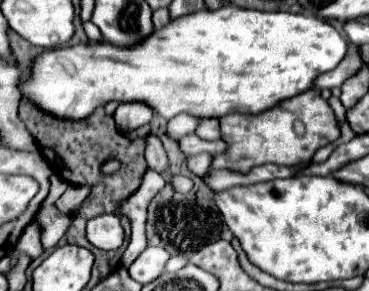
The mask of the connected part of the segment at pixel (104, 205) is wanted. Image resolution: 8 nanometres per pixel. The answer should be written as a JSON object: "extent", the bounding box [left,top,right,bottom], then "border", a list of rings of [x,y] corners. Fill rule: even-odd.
{"extent":[18,98,146,252],"border":[[[28,98],[20,100],[18,108],[20,120],[24,122],[26,130],[36,138],[42,154],[50,162],[52,170],[60,174],[64,180],[74,182],[74,184],[90,184],[92,194],[84,200],[80,210],[74,216],[74,224],[70,230],[62,236],[58,246],[62,244],[76,244],[84,246],[94,252],[94,246],[86,240],[86,220],[94,218],[104,212],[112,212],[118,206],[120,196],[130,196],[132,192],[138,190],[142,176],[146,172],[146,160],[144,160],[144,138],[128,140],[114,124],[114,118],[104,112],[104,106],[92,114],[92,118],[84,118],[84,122],[72,122],[66,118],[52,118],[52,114],[44,114],[38,106],[32,106]],[[106,158],[118,158],[122,162],[122,168],[114,172],[112,176],[102,176],[100,164]]]}

